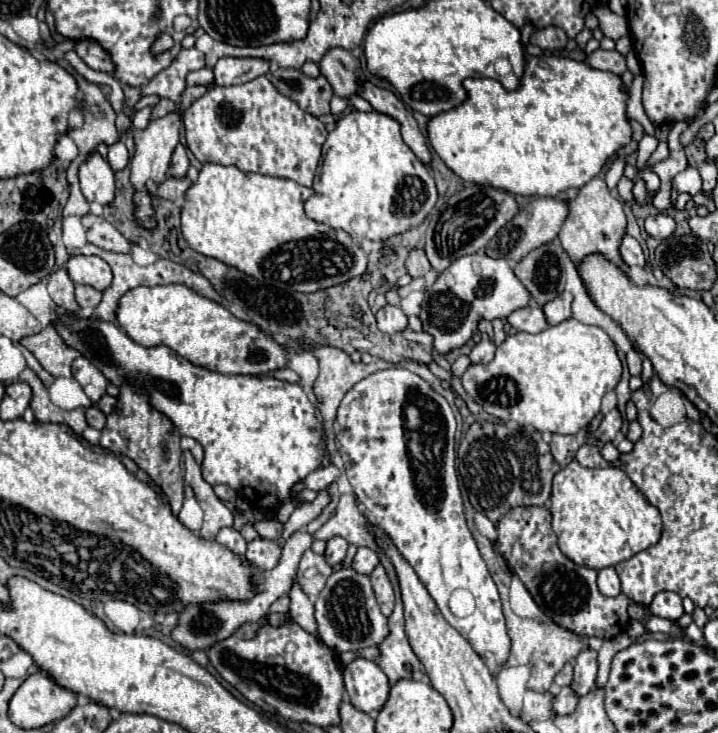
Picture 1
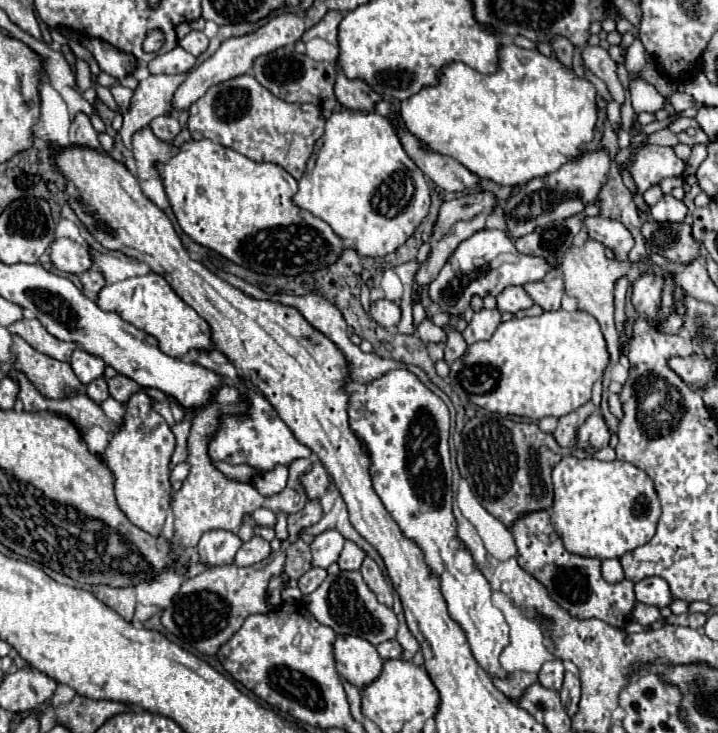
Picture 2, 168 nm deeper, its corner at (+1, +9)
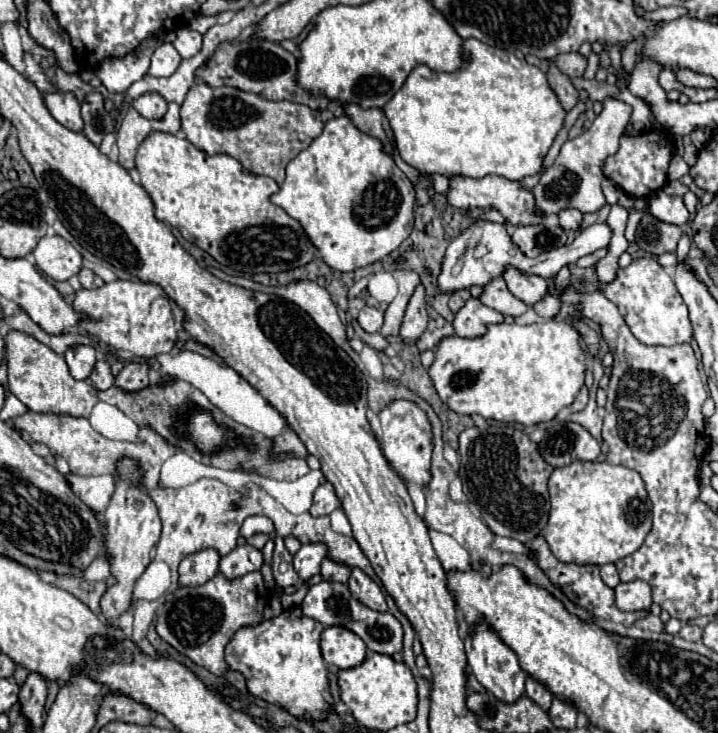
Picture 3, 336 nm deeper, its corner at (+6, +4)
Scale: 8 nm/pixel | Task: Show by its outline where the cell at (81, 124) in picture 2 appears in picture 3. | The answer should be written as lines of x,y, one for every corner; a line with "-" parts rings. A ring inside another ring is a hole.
71,91
47,93
45,105
47,105
49,113
67,129
71,129
71,131
83,129
83,121
81,121
81,115
79,115
79,101
77,101
75,93
71,93

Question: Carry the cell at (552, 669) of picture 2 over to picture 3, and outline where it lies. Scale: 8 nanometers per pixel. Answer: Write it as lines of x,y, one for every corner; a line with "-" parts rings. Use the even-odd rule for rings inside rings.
529,677
527,679
527,697
533,701
533,703
537,703
541,709
549,709
551,707
551,701
553,701
553,695
551,695
551,691
543,685
543,683
539,683
539,681
535,681
533,677

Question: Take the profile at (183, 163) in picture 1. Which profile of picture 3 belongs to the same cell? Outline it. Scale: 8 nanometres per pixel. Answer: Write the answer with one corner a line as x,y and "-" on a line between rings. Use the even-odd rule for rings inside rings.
145,93
137,99
133,99
131,103
143,117
149,117
149,119
159,119
165,115
167,111
167,101
159,95
159,93

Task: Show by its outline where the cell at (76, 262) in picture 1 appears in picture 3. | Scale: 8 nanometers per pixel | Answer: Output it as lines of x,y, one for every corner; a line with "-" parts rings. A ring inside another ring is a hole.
55,233
45,235
33,249
33,255
35,265
55,281
67,281
71,275
77,275
83,261
79,251

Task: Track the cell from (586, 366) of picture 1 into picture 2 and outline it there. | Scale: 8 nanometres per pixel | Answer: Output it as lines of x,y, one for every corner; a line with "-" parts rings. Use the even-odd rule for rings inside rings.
552,310
552,312
542,312
540,316
528,316
528,318
512,318
508,322
502,322
498,326
498,330
494,332
494,336
486,342
476,342
472,346
468,346
466,354
456,360
452,366
450,366
450,378
452,374
456,376
456,380
460,382
460,386
464,388
464,392
468,394
470,402
490,410
490,412
498,412
498,414
514,414
514,416
524,416
524,418
532,418
532,420
540,420
544,416
554,416
554,418
562,418
570,412
574,412
576,408
580,408
582,404
590,402
592,398
592,386
596,380
602,378
606,366
610,362
610,354
608,354
608,348
606,348
606,340
602,336
602,330
598,328
598,320
594,320
594,316
590,316
588,312
564,312
564,310

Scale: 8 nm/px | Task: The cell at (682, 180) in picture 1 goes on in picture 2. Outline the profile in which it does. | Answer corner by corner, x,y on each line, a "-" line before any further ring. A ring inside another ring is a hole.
648,144
638,150
630,172
638,192
646,192
650,186
660,184
660,180
668,176
680,178
684,174
684,162
674,154
672,148

